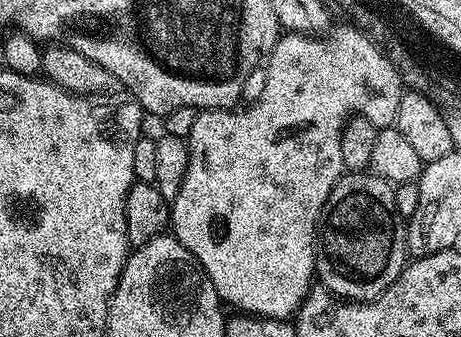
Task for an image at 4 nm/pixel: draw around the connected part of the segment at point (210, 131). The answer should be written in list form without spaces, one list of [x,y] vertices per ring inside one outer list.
[[[339,25],[334,29],[328,30],[322,37],[316,37],[314,35],[297,35],[294,33],[280,34],[279,40],[275,42],[275,48],[272,49],[270,55],[266,56],[265,67],[267,63],[267,76],[263,79],[263,88],[259,91],[259,100],[256,101],[252,107],[247,107],[244,111],[240,109],[203,109],[198,112],[193,121],[193,129],[190,135],[187,136],[185,142],[188,149],[187,157],[187,172],[185,177],[181,181],[181,189],[177,193],[177,197],[170,200],[169,206],[171,209],[171,222],[169,224],[170,234],[175,236],[175,239],[181,245],[185,245],[185,249],[189,249],[189,253],[194,259],[199,262],[199,266],[202,267],[203,272],[209,277],[209,281],[213,281],[213,289],[217,289],[220,300],[228,308],[233,308],[236,312],[242,313],[246,316],[258,316],[261,319],[277,319],[277,320],[290,320],[294,316],[295,312],[299,310],[299,307],[303,303],[303,298],[307,296],[308,291],[313,286],[313,280],[316,278],[317,272],[315,270],[315,257],[317,254],[317,228],[319,226],[319,215],[323,212],[323,206],[325,201],[329,197],[329,193],[333,189],[333,185],[345,174],[345,168],[343,166],[343,154],[341,153],[341,137],[343,136],[343,126],[347,124],[348,119],[356,115],[364,115],[367,120],[372,123],[377,129],[390,127],[395,122],[397,117],[397,109],[401,105],[401,97],[404,93],[404,87],[402,85],[401,77],[398,75],[398,71],[390,61],[387,60],[386,53],[383,48],[370,40],[369,37],[362,35],[355,27],[348,25]]]

